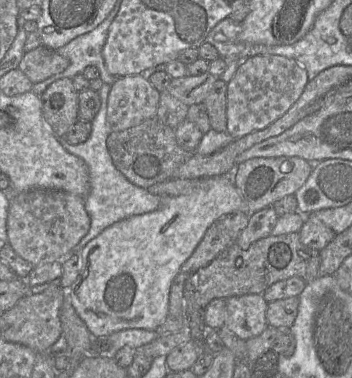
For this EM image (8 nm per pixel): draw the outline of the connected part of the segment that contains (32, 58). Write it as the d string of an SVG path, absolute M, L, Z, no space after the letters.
M41 45L25 53L18 69L35 84L63 72L69 65L68 58L60 55L56 50Z

